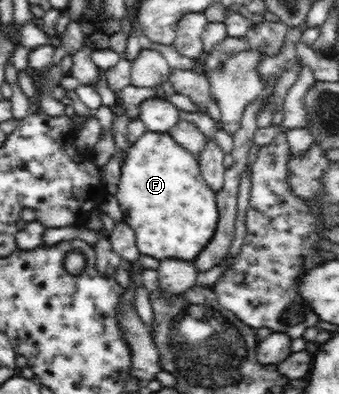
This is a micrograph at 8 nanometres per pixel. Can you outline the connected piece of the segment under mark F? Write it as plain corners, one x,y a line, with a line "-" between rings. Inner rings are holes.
147,130
128,148
123,158
115,197
124,213
123,223
134,230
140,254
154,257
159,261
164,259
194,261
202,253
202,249
210,243
218,223
216,195
202,177
197,156
180,146
168,132

